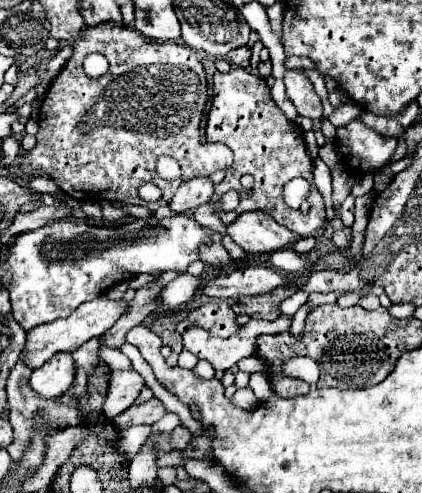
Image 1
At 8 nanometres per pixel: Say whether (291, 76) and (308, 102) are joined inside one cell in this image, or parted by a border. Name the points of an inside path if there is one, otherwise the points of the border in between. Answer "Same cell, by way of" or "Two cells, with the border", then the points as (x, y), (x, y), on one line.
Same cell, by way of (300, 90)

